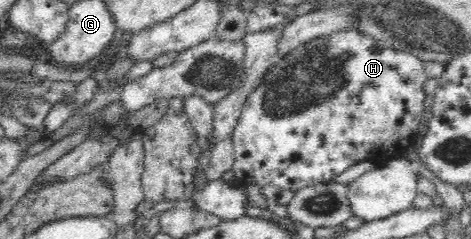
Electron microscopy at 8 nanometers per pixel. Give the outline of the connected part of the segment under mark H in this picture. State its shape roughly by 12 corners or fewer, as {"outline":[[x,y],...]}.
{"outline":[[358,29],[280,57],[232,134],[232,184],[296,191],[392,155],[428,77]]}

